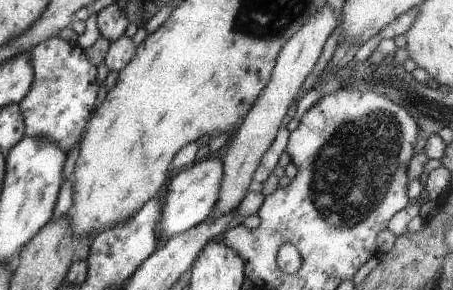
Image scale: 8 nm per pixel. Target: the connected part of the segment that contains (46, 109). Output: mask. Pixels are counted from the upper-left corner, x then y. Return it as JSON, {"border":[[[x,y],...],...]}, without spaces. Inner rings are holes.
{"border":[[[58,36],[48,37],[34,45],[29,50],[33,81],[18,103],[24,135],[44,137],[49,143],[55,143],[65,156],[82,137],[98,89],[95,64],[85,57],[83,51],[77,43],[72,45]]]}

